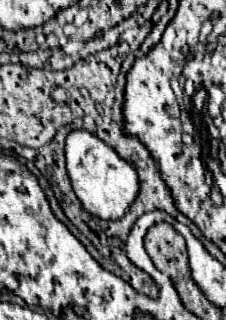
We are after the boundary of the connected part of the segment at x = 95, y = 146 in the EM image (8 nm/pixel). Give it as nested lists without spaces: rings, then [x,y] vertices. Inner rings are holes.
[[[71,131],[65,141],[65,159],[71,187],[87,213],[99,219],[121,219],[127,213],[139,193],[139,177],[111,147],[89,131]]]

